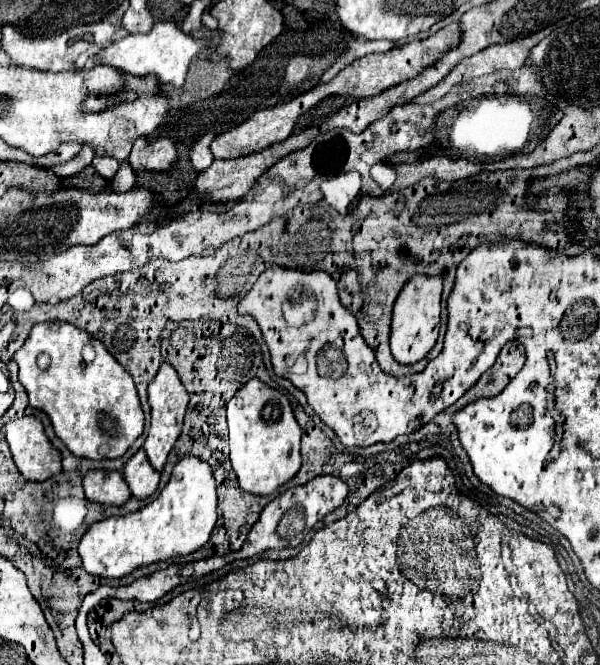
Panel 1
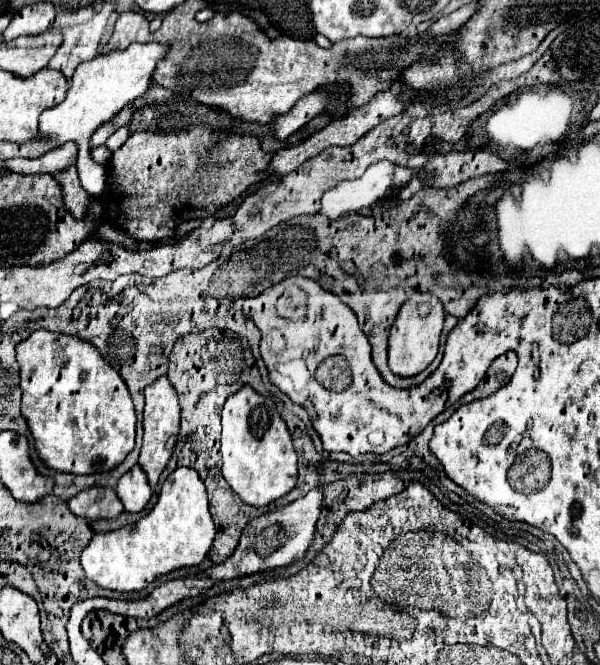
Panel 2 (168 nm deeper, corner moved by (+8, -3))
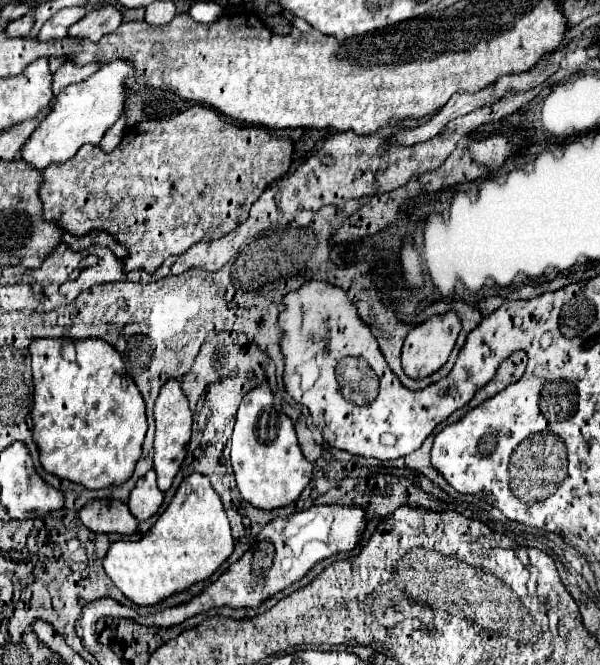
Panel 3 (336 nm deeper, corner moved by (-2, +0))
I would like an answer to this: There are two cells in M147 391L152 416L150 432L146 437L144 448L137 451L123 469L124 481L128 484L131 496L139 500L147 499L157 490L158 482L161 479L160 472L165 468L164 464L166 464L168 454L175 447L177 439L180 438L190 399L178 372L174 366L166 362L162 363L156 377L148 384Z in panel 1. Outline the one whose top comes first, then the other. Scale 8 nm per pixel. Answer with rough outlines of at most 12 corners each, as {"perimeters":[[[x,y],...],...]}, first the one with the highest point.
{"perimeters":[[[162,363],[147,391],[143,450],[161,472],[180,438],[190,397]],[[137,451],[123,476],[131,496],[139,500],[157,490],[161,475],[145,451]]]}

